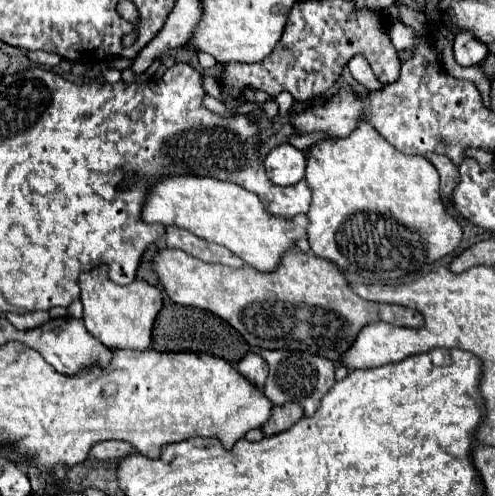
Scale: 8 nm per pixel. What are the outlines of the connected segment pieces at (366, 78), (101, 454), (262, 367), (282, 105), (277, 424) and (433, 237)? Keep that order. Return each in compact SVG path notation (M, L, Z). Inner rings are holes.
M356 54L350 62L348 62L348 68L354 76L354 80L358 80L364 88L374 88L374 86L380 86L378 78L374 76L368 60L362 56L362 54Z
M110 440L110 442L98 442L96 446L92 446L88 456L96 458L96 460L120 460L132 452L134 452L134 448L128 442Z
M248 352L246 358L236 366L240 370L240 374L244 374L250 382L254 382L256 386L264 386L268 370L266 370L266 360L262 360L260 354L256 352Z
M284 91L274 98L268 96L268 100L278 103L279 112L283 115L287 115L294 110L294 98L289 92Z
M298 404L274 406L270 420L262 424L262 432L264 432L264 436L280 434L280 432L292 428L302 416L304 416L304 410L302 410L302 406L298 406Z
M370 124L358 126L348 138L324 140L306 154L306 184L312 192L308 210L308 242L316 256L338 264L344 272L364 282L392 282L408 274L420 274L426 266L452 254L464 236L460 222L450 216L440 200L440 176L432 162L422 156L406 156L390 146Z

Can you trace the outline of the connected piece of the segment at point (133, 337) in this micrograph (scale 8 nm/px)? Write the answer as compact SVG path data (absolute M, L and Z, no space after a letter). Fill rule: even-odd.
M94 266L90 272L80 274L80 300L84 304L86 330L96 336L110 350L126 348L142 352L150 348L154 318L162 310L162 292L146 280L136 280L120 286L108 278L108 266Z

